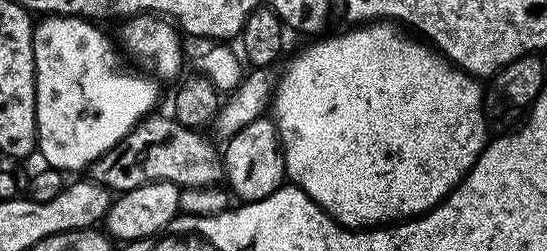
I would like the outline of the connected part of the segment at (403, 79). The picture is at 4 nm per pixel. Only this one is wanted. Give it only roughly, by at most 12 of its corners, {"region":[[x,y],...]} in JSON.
{"region":[[381,21],[300,51],[286,178],[346,228],[433,210],[483,87]]}

